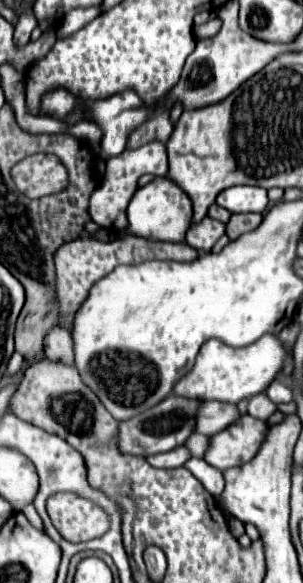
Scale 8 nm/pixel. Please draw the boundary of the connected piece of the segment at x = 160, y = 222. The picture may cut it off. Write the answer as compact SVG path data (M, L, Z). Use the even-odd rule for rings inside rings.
M154 178L150 184L136 190L128 204L128 226L126 232L148 240L184 242L186 228L192 224L192 200L186 192L170 178Z

